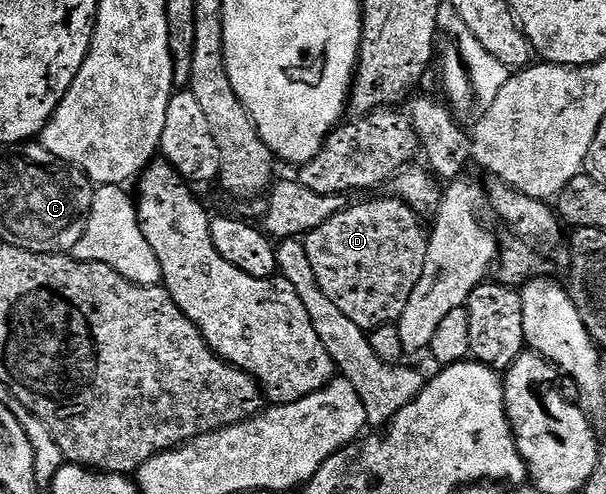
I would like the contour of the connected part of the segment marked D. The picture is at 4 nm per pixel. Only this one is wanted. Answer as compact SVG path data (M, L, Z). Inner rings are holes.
M387 198L345 206L342 213L330 217L326 225L318 225L318 229L302 239L306 257L310 257L310 269L314 269L322 293L366 333L382 325L399 324L402 313L406 313L406 301L410 301L410 293L414 293L414 285L418 285L418 277L422 277L426 265L429 232L420 224L421 216L401 199Z

